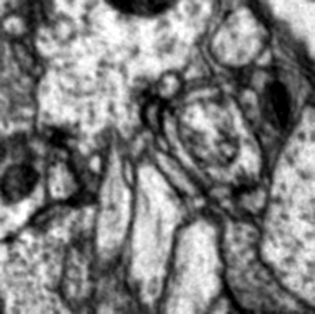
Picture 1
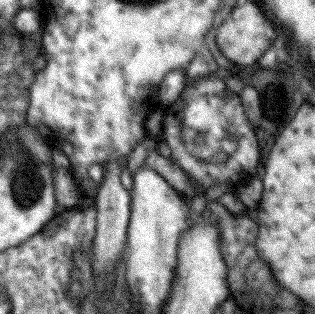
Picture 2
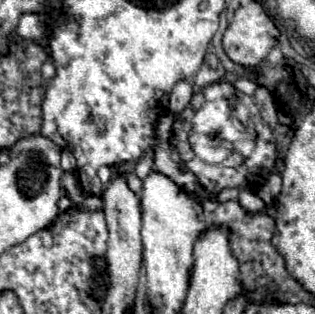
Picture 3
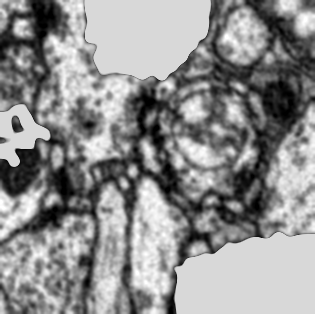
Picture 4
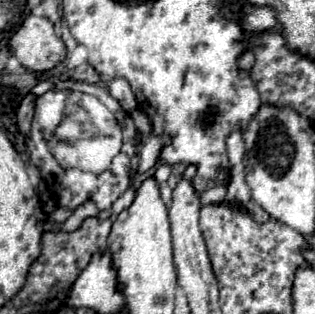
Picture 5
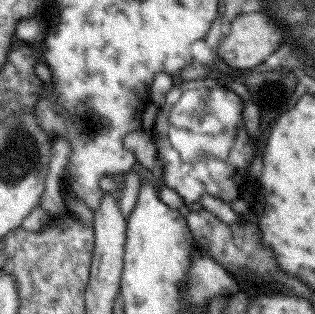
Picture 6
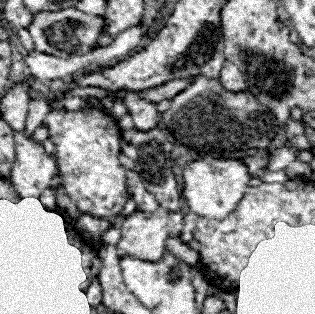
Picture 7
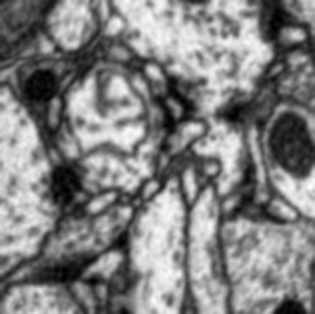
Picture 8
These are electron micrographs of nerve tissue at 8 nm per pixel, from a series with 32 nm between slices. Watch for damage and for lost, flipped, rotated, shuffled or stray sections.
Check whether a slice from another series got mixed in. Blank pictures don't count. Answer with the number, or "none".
7

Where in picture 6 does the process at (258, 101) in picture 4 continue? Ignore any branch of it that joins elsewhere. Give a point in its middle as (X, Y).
(251, 116)

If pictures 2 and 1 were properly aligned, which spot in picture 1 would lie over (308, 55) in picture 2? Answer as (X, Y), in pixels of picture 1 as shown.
(305, 52)

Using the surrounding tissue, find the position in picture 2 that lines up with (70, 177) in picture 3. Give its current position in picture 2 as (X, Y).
(65, 179)

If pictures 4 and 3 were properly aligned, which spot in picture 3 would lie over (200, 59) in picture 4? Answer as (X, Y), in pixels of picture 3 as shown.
(212, 60)

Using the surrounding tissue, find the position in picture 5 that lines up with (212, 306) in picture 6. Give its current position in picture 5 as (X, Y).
(92, 313)

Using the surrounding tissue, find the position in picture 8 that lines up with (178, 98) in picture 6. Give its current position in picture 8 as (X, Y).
(131, 85)

